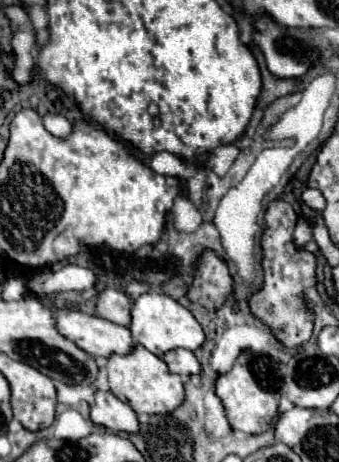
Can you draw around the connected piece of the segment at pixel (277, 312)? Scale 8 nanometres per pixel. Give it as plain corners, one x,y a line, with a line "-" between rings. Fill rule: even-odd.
272,201
266,211
266,228
261,237
262,268
264,273
264,289
252,295
250,309
252,313
266,321
272,333
286,345
298,347
312,335
312,313
304,305
304,287
316,285
316,257
308,251
298,251
292,243
296,213
284,201
-
268,245
268,247
266,247

